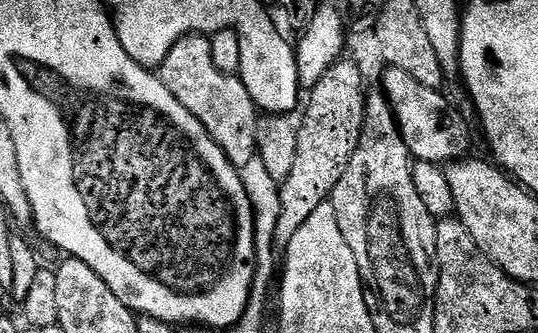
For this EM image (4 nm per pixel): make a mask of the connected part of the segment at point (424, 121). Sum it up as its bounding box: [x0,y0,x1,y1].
[382,67,471,167]

